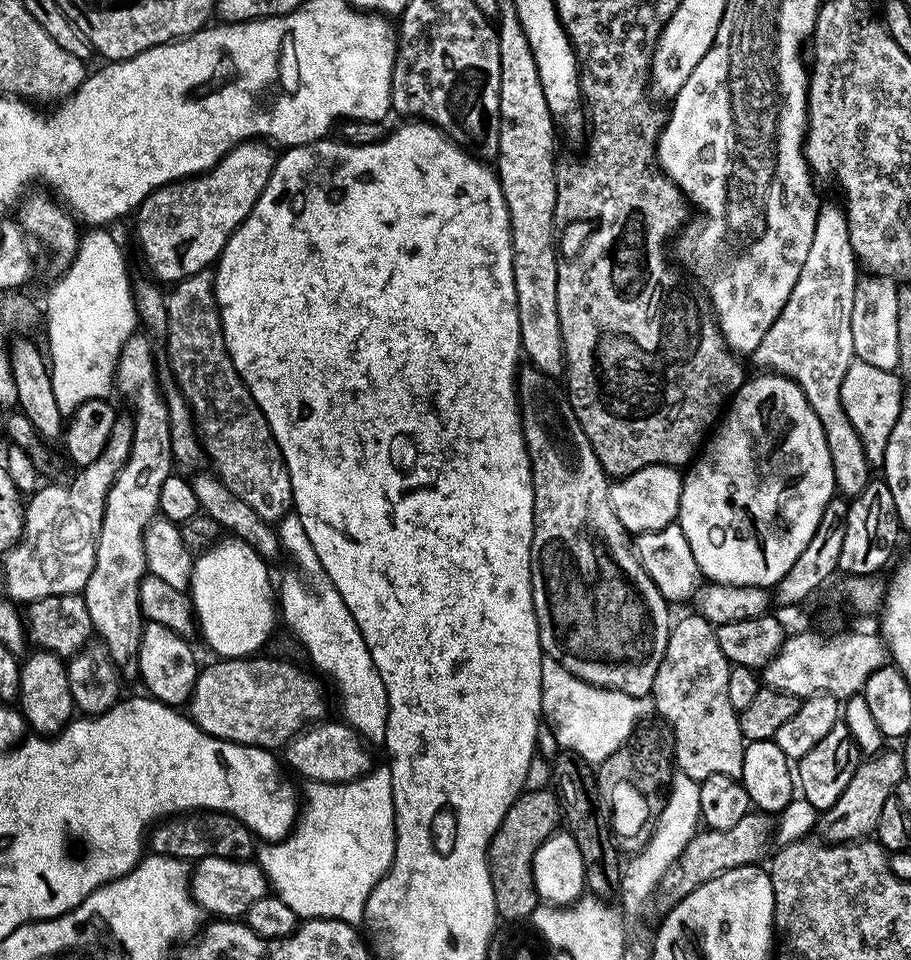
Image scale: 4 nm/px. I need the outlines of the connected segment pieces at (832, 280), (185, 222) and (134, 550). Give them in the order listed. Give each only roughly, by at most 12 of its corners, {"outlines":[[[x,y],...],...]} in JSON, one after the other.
{"outlines":[[[839,203],[816,214],[802,274],[750,354],[789,376],[826,434],[837,493],[868,455],[846,418],[858,261]],[[243,140],[134,213],[157,281],[220,259],[278,152]],[[147,335],[115,383],[132,449],[102,516],[82,593],[125,681],[140,674],[144,532],[174,472],[170,418]]]}

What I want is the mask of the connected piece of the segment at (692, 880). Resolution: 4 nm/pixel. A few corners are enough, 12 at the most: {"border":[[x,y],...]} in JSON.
{"border":[[749,811],[728,830],[700,830],[665,874],[658,899],[756,864],[774,820]]}

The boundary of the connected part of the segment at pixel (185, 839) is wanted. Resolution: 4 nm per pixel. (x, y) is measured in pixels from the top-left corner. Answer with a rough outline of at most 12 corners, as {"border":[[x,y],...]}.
{"border":[[224,812],[177,814],[150,832],[171,860],[252,860],[250,829]]}

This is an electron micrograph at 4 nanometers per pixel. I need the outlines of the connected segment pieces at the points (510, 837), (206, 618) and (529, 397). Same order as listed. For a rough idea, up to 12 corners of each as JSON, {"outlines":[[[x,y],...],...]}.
{"outlines":[[[525,790],[488,844],[496,915],[538,907],[534,854],[562,824],[555,791]],[[221,538],[195,557],[199,639],[251,658],[278,624],[268,564]],[[519,369],[532,601],[563,671],[647,697],[669,601],[555,379]]]}

